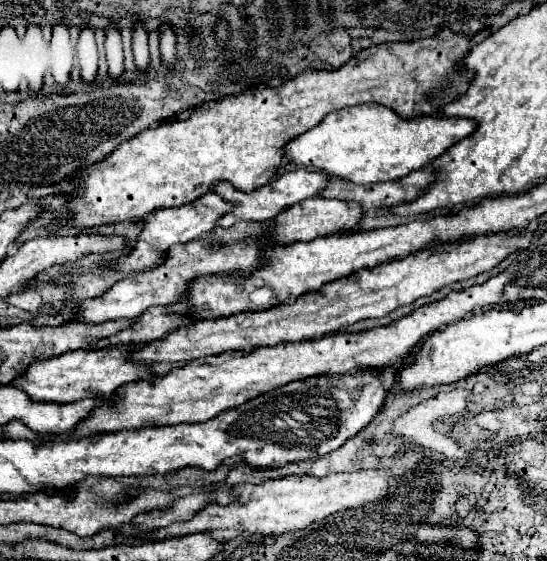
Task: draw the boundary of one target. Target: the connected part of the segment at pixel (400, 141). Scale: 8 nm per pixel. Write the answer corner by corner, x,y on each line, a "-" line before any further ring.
364,104
330,112
316,128
286,142
284,156
292,164
354,184
388,182
408,176
412,170
424,168
438,154
444,154
452,144
474,132
474,126
476,124
466,118
420,116
406,120
386,106

